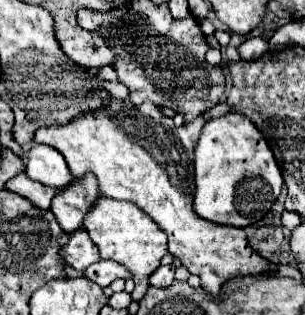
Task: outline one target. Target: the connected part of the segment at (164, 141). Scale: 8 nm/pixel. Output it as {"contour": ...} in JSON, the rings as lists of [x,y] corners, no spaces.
{"contour":[[[108,94],[108,102],[100,106],[94,112],[84,112],[76,118],[72,118],[66,124],[52,124],[52,126],[42,126],[36,134],[34,140],[40,144],[48,144],[56,148],[64,158],[66,164],[72,172],[74,178],[84,176],[86,172],[92,172],[98,178],[100,192],[114,198],[114,200],[128,200],[134,202],[140,210],[144,210],[152,220],[166,232],[168,236],[168,250],[172,256],[180,258],[180,262],[190,270],[190,274],[198,274],[202,278],[202,288],[210,292],[212,296],[218,296],[220,286],[224,280],[238,276],[238,274],[262,274],[268,270],[274,270],[276,266],[264,260],[260,254],[256,254],[248,242],[246,234],[242,228],[226,226],[226,224],[214,224],[204,218],[200,218],[192,210],[192,200],[194,200],[194,146],[198,142],[200,130],[206,120],[196,118],[194,122],[186,122],[180,126],[180,132],[174,132],[176,126],[172,118],[160,114],[160,108],[154,102],[142,102],[140,106],[134,106],[128,100],[116,100]]]}

